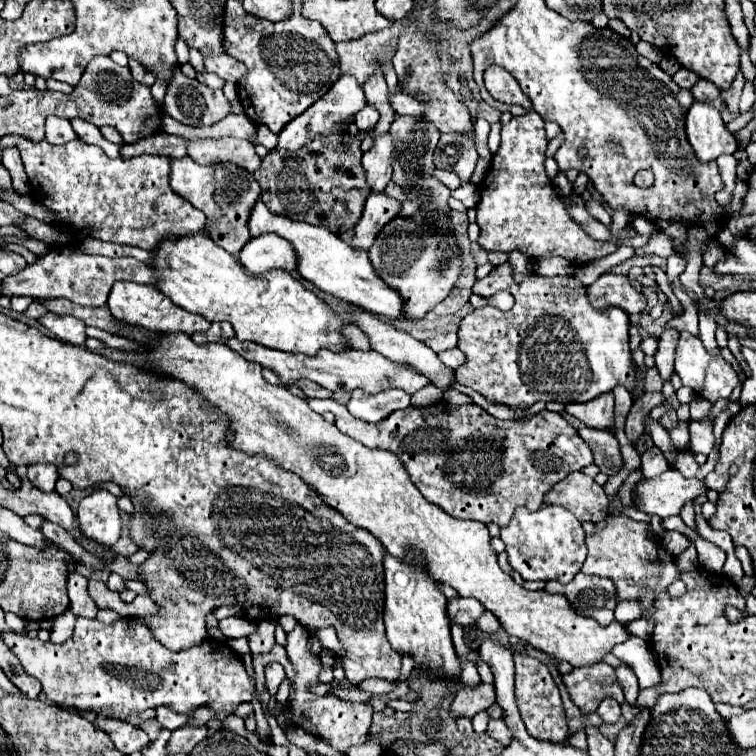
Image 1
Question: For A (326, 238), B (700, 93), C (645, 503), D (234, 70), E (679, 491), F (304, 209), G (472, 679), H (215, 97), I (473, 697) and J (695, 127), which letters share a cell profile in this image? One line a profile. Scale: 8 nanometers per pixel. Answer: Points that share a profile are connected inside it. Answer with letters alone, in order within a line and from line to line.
A
B
C E
D
F
G
H
I
J

